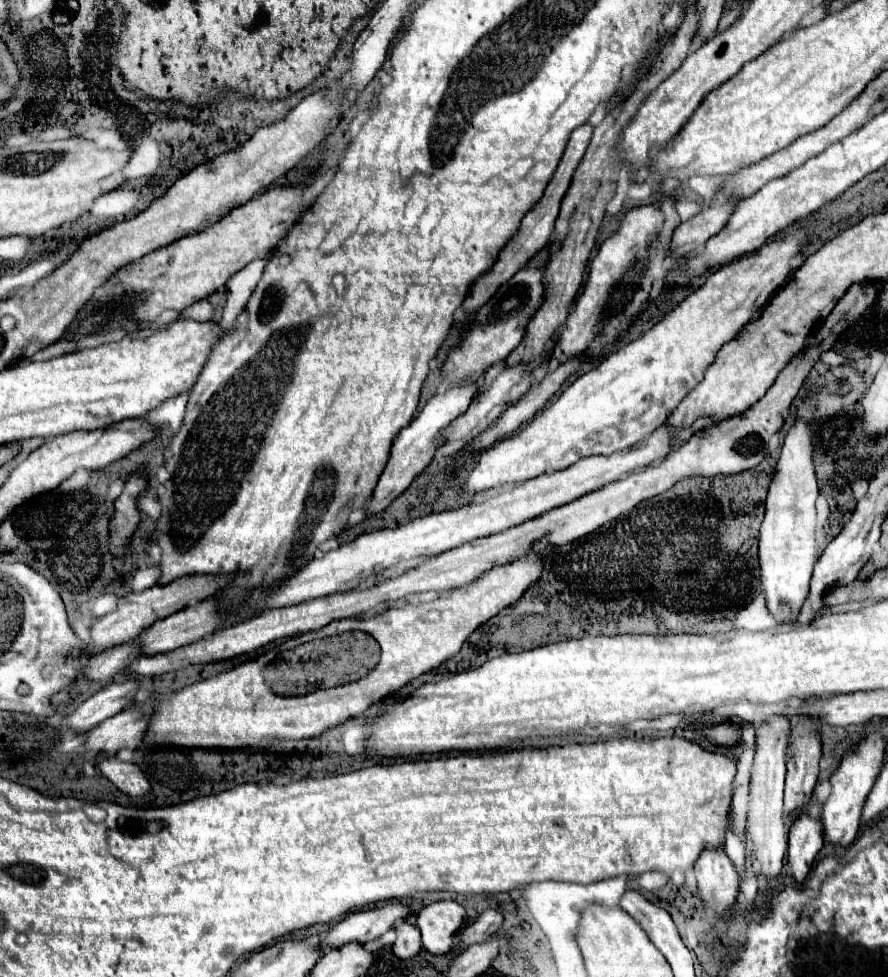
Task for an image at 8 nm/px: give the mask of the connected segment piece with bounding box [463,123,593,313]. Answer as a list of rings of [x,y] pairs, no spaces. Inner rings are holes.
[[[585,123],[585,125],[577,127],[577,129],[571,133],[571,137],[569,137],[569,141],[567,141],[567,147],[565,147],[565,151],[563,151],[563,157],[561,157],[561,161],[559,161],[559,167],[555,169],[553,177],[549,179],[549,185],[547,185],[543,197],[541,197],[539,203],[533,205],[533,209],[529,209],[527,215],[521,219],[521,225],[519,225],[517,233],[509,239],[509,243],[503,247],[503,251],[499,251],[497,261],[493,263],[493,267],[491,267],[487,273],[483,273],[479,279],[475,279],[473,285],[469,287],[469,293],[467,293],[465,301],[463,301],[463,311],[465,311],[465,313],[477,311],[481,305],[485,305],[485,303],[493,297],[493,293],[501,287],[501,283],[505,283],[507,279],[511,279],[521,267],[525,267],[525,263],[529,261],[531,255],[535,255],[543,245],[549,243],[549,237],[551,237],[553,227],[555,227],[555,219],[557,219],[557,215],[559,215],[561,199],[565,197],[565,193],[567,193],[567,189],[569,189],[571,177],[573,177],[573,173],[575,173],[575,167],[579,165],[583,153],[587,151],[587,145],[589,145],[589,141],[591,141],[591,133],[593,133],[593,125],[591,125],[591,123]]]

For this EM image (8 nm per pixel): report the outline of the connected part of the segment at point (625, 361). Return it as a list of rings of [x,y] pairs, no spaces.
[[[795,227],[791,235],[781,241],[765,243],[757,253],[739,257],[729,265],[719,267],[707,277],[707,281],[695,289],[683,303],[669,311],[657,325],[643,333],[633,343],[611,353],[599,367],[579,375],[553,403],[539,411],[527,425],[519,427],[511,437],[497,441],[491,449],[479,455],[477,465],[469,471],[463,491],[479,493],[495,489],[503,483],[527,481],[547,471],[567,469],[589,455],[611,455],[615,451],[633,447],[643,437],[649,437],[659,425],[663,425],[669,413],[683,401],[683,397],[703,379],[705,369],[715,361],[717,351],[737,337],[737,333],[751,321],[751,315],[759,311],[767,299],[777,291],[791,273],[789,261],[797,257],[805,247],[805,229]]]

